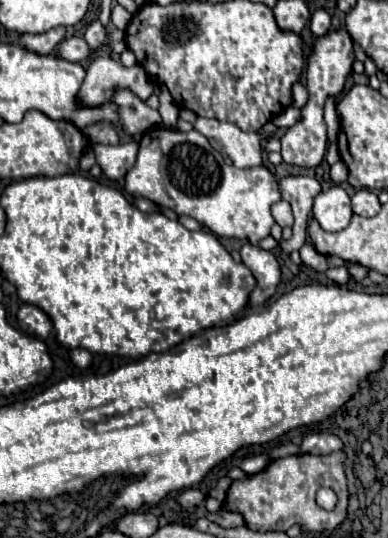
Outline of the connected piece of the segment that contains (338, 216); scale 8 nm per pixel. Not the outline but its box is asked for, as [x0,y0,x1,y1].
[314,185,352,231]

